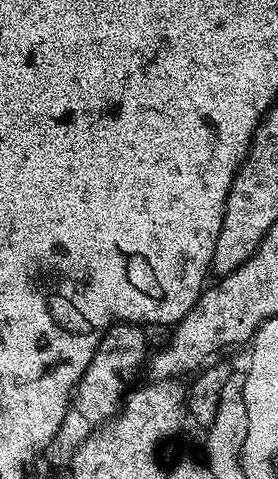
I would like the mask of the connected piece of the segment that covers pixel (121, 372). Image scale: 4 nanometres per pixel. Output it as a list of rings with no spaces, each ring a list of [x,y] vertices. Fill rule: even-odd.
[[[113,324],[105,331],[91,366],[83,373],[75,389],[75,412],[78,412],[89,426],[104,425],[105,421],[112,420],[122,407],[130,391],[129,383],[136,378],[140,368],[142,371],[150,351],[149,344],[145,341],[145,332],[146,329],[140,324]]]

